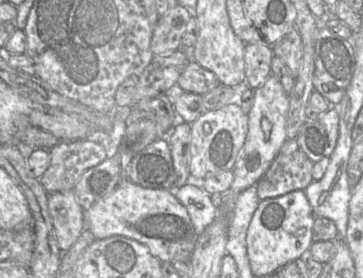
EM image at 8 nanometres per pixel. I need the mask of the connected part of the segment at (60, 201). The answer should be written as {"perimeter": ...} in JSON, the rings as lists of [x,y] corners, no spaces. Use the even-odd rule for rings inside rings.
{"perimeter":[[[74,190],[48,194],[48,208],[58,246],[66,252],[85,229],[84,210],[77,202]]]}

